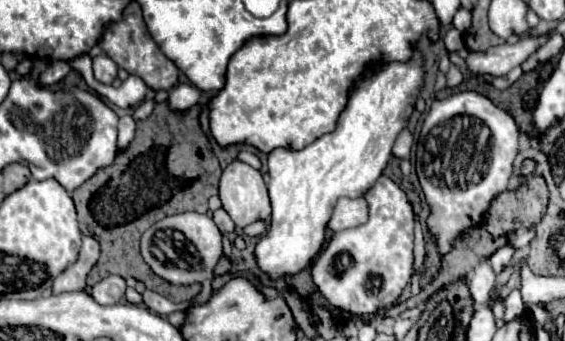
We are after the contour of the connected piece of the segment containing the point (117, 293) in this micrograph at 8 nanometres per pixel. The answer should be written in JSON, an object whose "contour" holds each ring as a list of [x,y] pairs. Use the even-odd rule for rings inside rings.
{"contour":[[[109,275],[89,289],[89,295],[99,305],[117,305],[125,297],[125,281],[119,275]]]}

